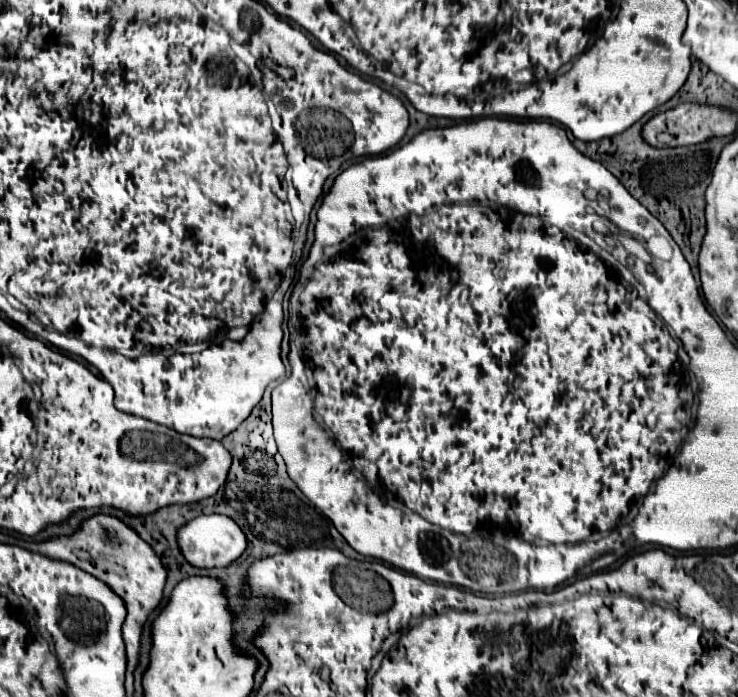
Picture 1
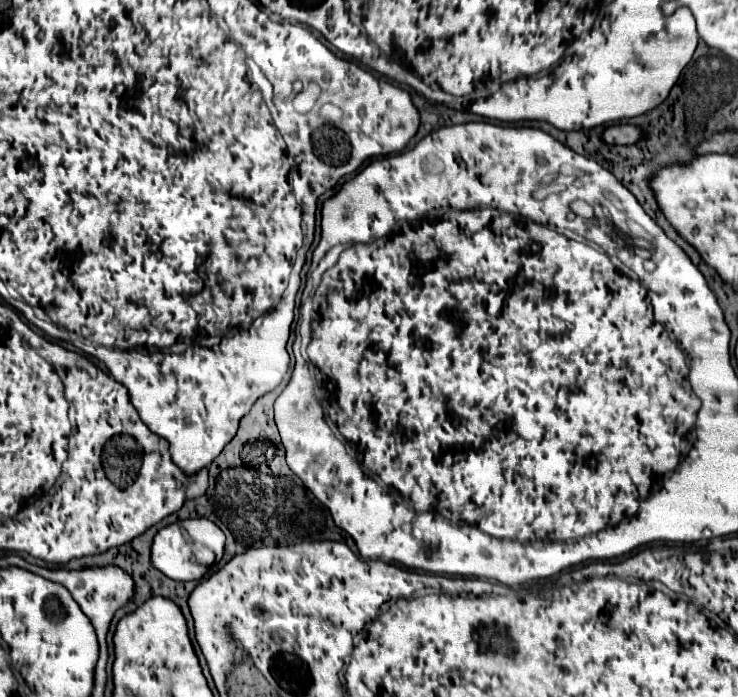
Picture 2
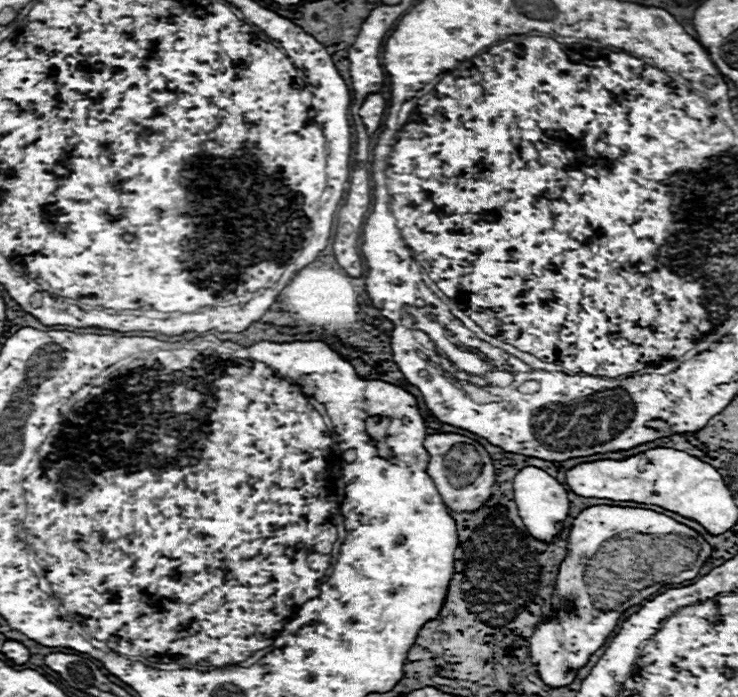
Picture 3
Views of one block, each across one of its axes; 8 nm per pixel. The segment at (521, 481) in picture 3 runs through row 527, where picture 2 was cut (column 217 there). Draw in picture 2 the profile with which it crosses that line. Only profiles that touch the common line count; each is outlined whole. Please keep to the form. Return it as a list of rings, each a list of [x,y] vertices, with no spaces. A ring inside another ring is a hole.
[[[206,518],[180,520],[160,528],[158,534],[154,536],[152,564],[172,580],[180,580],[180,582],[200,580],[212,564],[222,560],[224,542],[226,542],[226,536],[222,534],[222,530],[218,530],[218,526],[214,526],[214,522]]]

